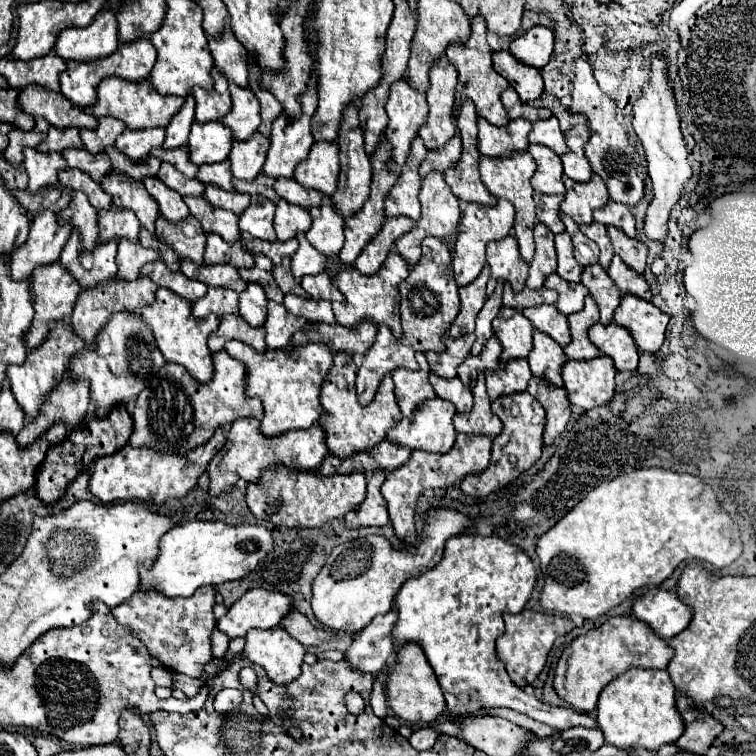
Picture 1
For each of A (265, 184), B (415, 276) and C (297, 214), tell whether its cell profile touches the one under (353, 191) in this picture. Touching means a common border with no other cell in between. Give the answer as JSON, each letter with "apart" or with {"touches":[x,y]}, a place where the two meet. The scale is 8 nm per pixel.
{"A":"apart","B":"apart","C":"apart"}

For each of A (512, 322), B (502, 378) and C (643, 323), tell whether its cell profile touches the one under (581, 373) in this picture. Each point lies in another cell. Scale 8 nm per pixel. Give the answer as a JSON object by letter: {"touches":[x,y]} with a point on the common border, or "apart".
{"A":"apart","B":"apart","C":"apart"}

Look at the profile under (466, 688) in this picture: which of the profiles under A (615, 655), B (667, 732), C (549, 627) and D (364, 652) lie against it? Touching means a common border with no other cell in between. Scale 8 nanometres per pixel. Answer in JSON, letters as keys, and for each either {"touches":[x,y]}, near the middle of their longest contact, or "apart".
{"A":{"touches":[579,710]},"B":{"touches":[596,720]},"C":{"touches":[496,652]},"D":{"touches":[392,627]}}

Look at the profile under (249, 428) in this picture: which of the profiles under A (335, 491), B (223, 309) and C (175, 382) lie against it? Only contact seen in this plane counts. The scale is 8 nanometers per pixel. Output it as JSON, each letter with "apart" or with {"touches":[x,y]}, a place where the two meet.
{"A":{"touches":[283,464]},"B":"apart","C":{"touches":[242,419]}}

